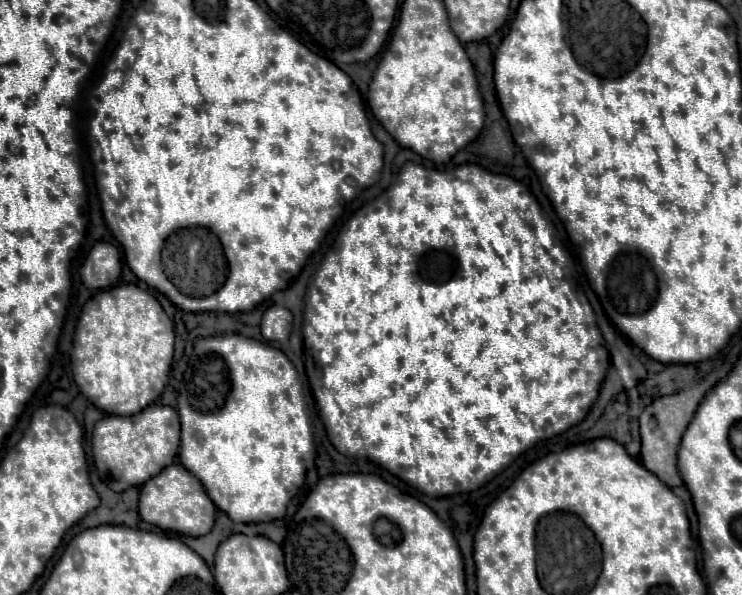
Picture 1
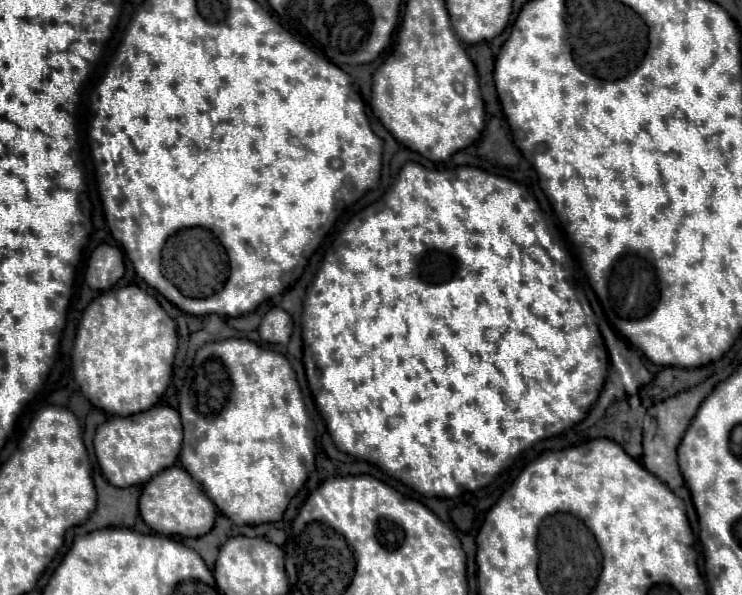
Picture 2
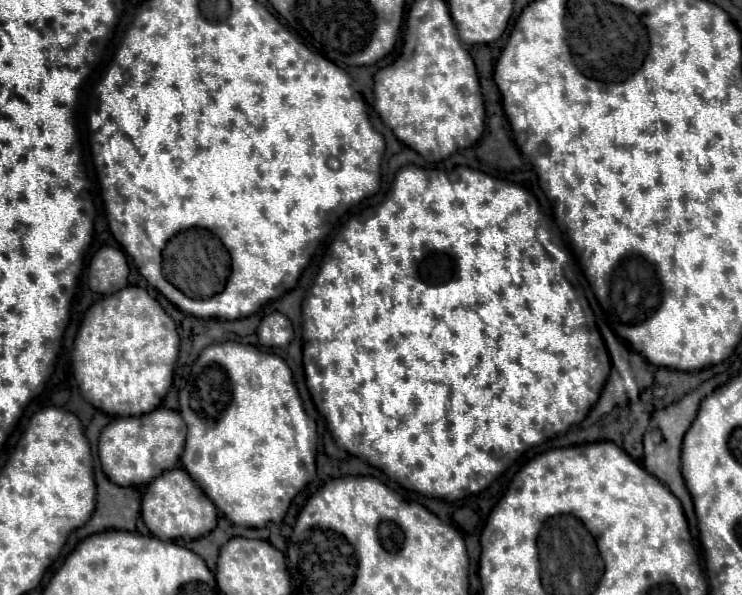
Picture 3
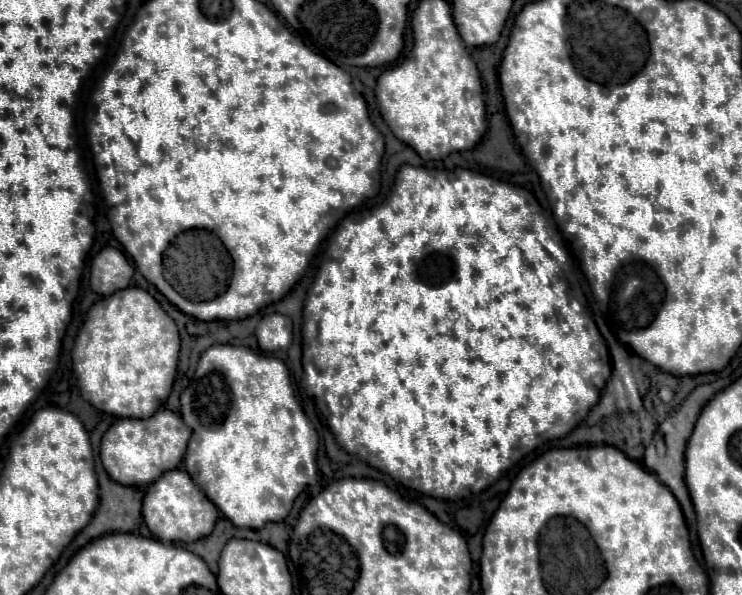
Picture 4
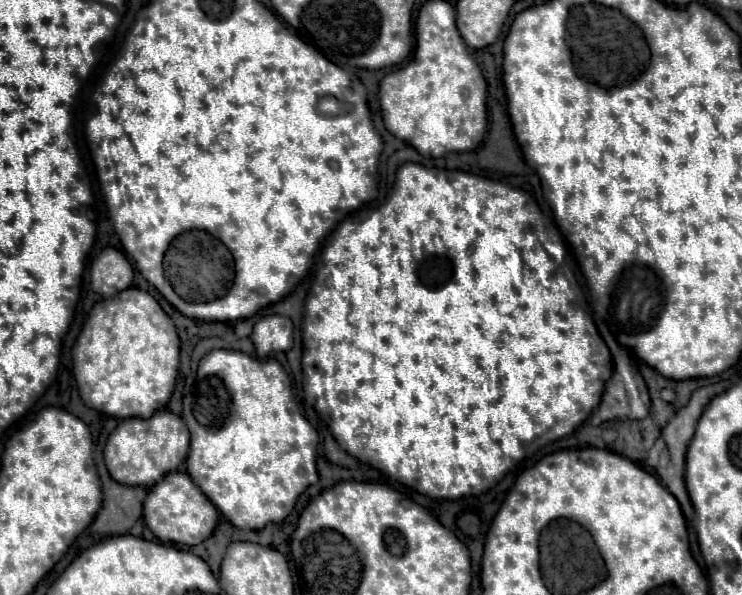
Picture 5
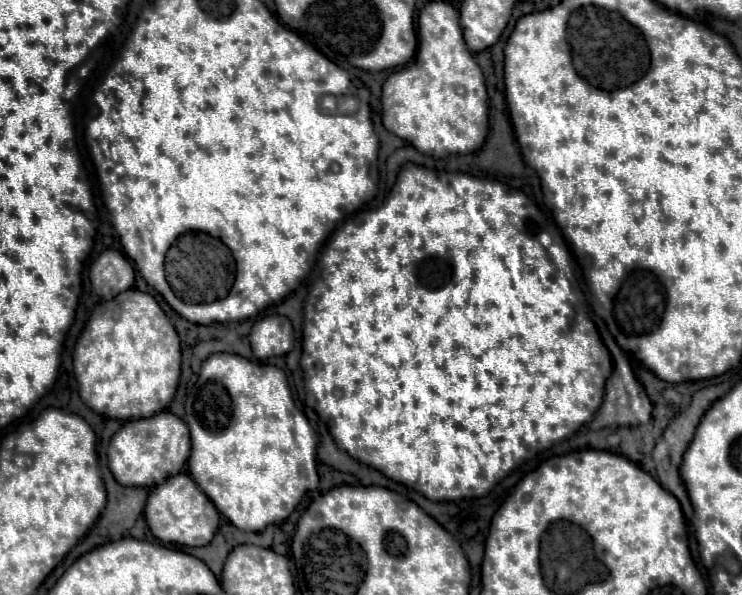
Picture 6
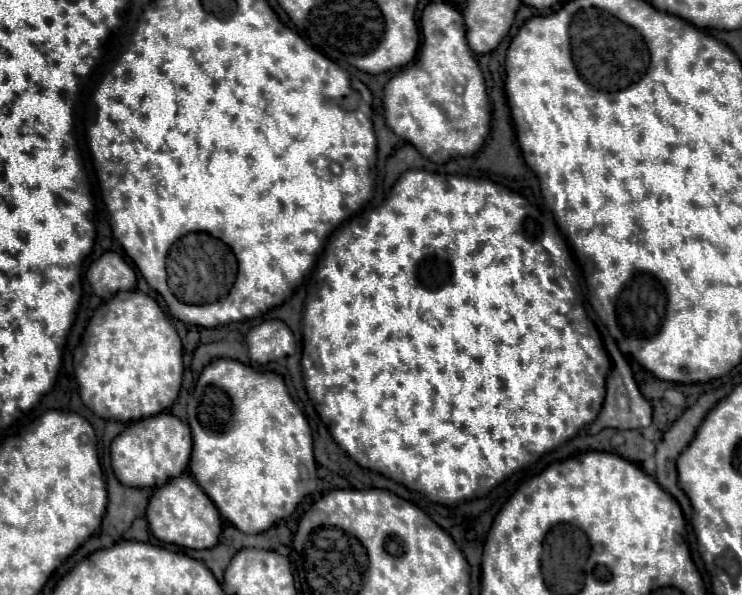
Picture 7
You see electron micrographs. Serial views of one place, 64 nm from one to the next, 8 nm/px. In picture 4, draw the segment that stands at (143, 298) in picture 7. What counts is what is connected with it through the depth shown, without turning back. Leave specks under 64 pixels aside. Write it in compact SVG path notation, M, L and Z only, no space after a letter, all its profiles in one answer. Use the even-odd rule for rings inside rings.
M130 286L96 302L88 310L72 348L72 364L80 394L94 408L118 418L150 418L158 408L162 408L172 390L178 368L178 352L180 336L174 320L146 290Z

